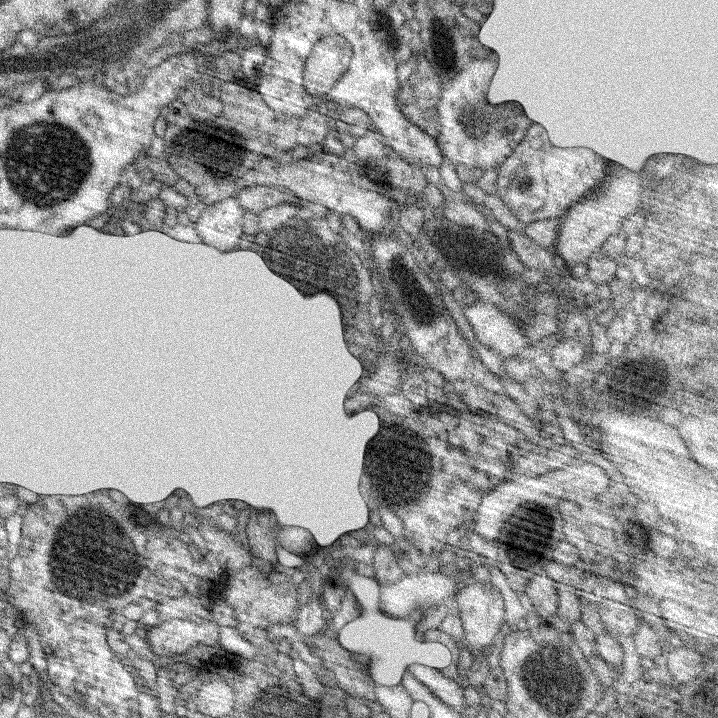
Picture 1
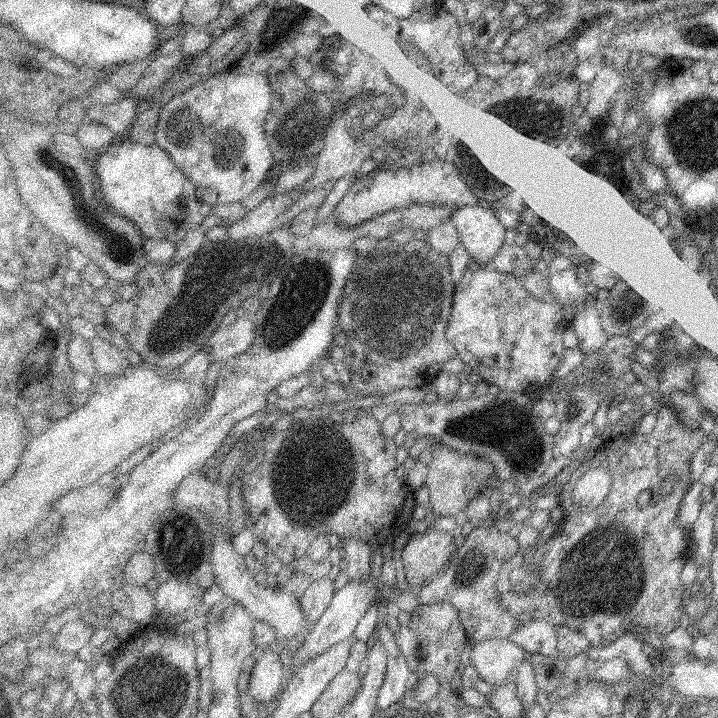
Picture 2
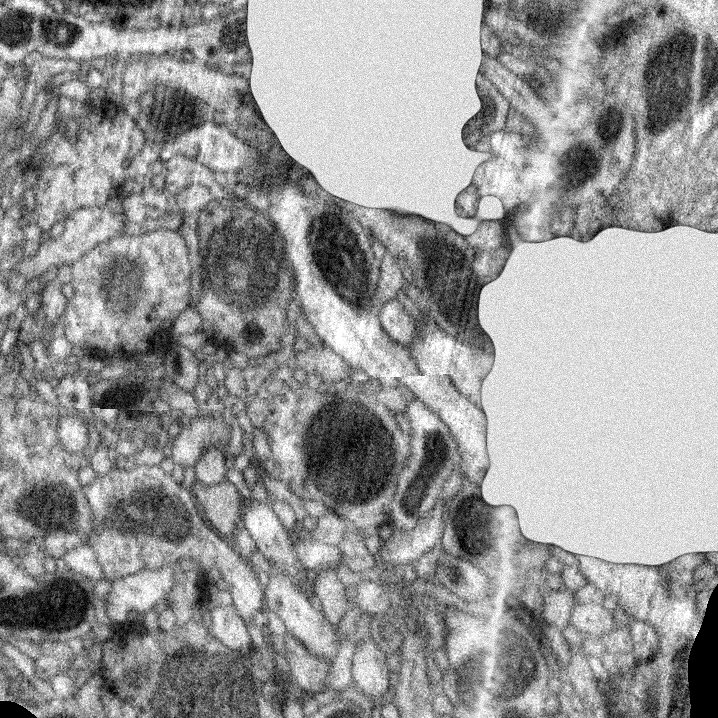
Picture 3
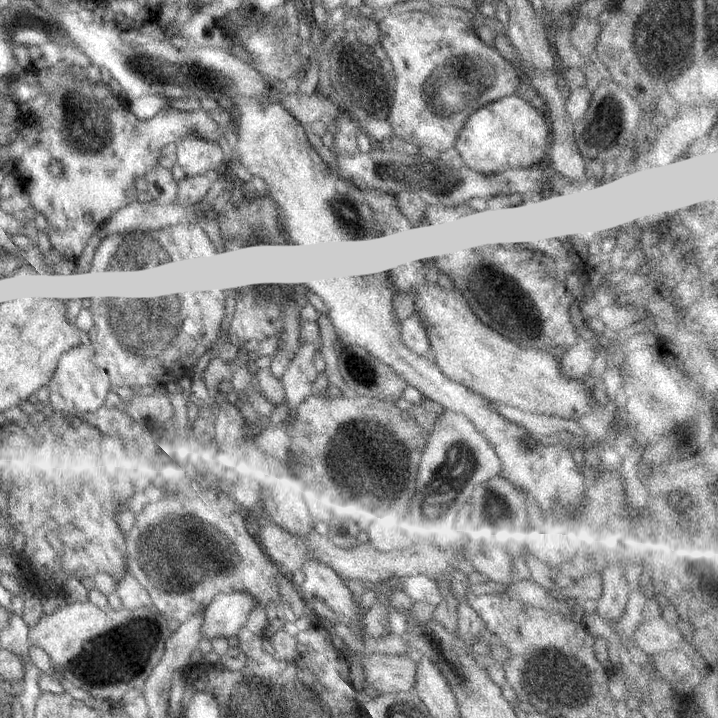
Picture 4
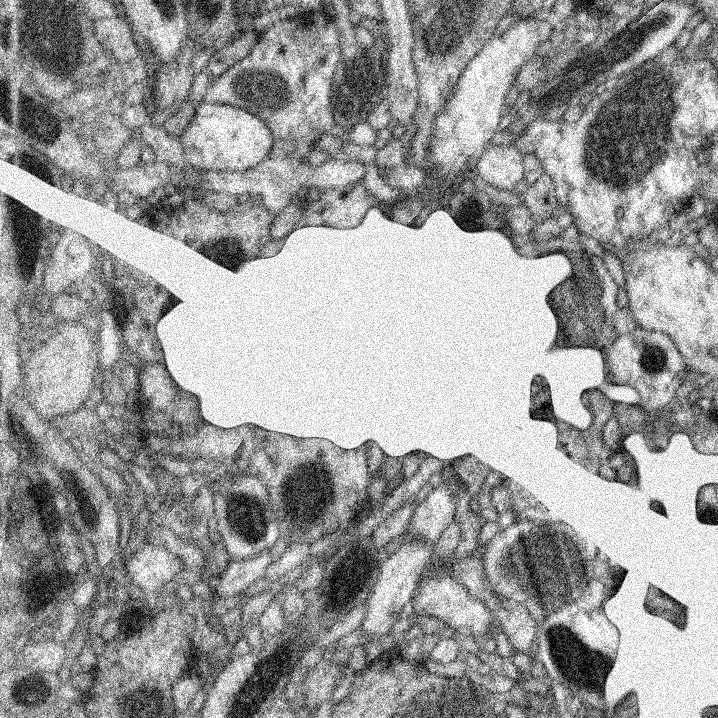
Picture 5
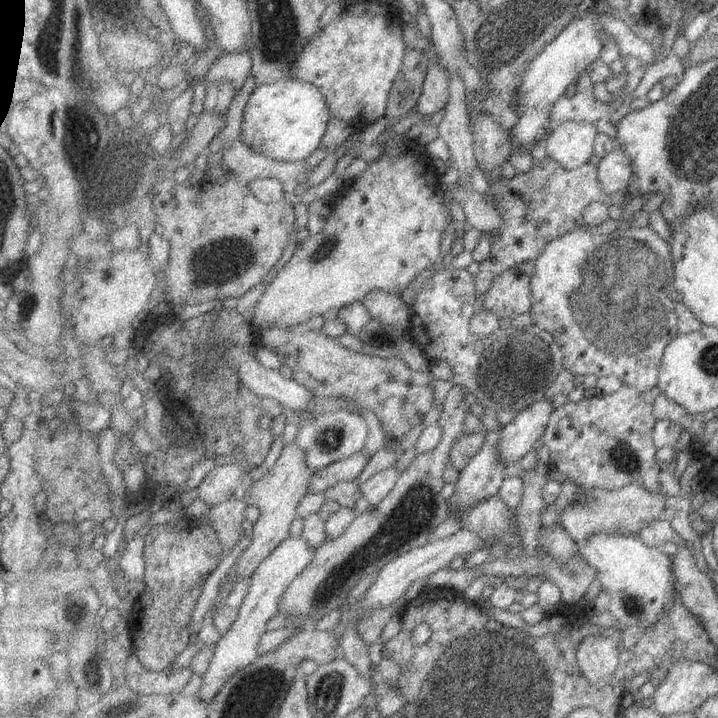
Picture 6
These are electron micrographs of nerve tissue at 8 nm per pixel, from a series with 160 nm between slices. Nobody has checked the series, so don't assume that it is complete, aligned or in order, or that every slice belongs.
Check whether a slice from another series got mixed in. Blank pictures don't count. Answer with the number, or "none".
none

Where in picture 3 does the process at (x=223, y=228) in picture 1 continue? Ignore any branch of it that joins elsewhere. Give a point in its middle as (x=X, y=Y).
(x=181, y=171)

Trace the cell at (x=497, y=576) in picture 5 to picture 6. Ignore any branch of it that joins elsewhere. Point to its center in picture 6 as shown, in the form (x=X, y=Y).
(x=598, y=511)

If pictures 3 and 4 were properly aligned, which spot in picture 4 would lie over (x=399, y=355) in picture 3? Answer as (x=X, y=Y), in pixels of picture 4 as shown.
(x=439, y=362)

